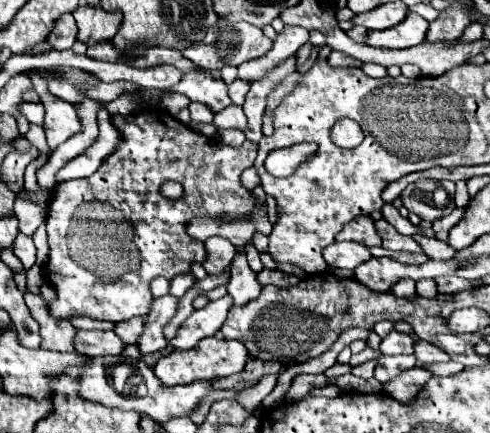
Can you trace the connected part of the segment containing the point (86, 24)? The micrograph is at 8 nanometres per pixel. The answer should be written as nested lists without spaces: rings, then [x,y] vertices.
[[[79,5],[73,17],[79,27],[77,39],[87,45],[95,45],[107,37],[113,37],[123,19],[119,13],[107,13],[101,5],[95,5],[95,9],[91,9],[91,5]]]

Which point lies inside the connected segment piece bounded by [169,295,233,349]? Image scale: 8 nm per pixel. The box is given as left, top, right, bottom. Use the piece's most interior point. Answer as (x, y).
(207, 321)

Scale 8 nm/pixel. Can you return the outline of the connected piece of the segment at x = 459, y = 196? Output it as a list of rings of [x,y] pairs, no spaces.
[[[466,181],[456,182],[456,191],[454,196],[454,203],[456,207],[464,207],[469,202],[469,195]]]

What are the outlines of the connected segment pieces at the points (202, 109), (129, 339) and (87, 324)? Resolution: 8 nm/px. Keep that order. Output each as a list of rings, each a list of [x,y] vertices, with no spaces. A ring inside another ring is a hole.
[[[191,103],[189,111],[191,111],[191,119],[193,119],[191,127],[195,127],[197,123],[211,123],[215,117],[215,113],[211,113],[211,109],[207,109],[207,105],[203,105],[203,103]]]
[[[133,317],[131,321],[121,321],[119,325],[115,325],[115,335],[123,341],[123,343],[135,343],[137,337],[141,335],[141,325],[143,325],[143,319],[141,317]]]
[[[71,317],[69,323],[77,329],[109,329],[109,321],[95,321],[91,317]]]

